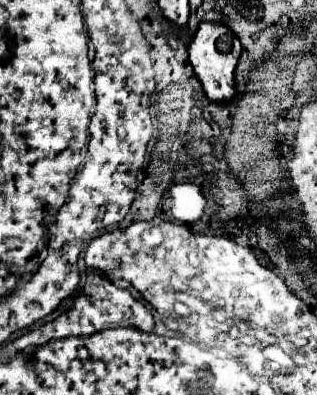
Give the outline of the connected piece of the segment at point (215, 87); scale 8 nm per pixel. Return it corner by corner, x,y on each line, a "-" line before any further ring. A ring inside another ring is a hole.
200,23
198,25
194,41
190,41
190,45
188,45
188,55
190,55
190,63
192,63
200,83
204,85
204,91
206,91
210,101
230,101
236,95
236,91
234,91
234,69
236,69
236,63
240,59
240,53
242,53
240,41
232,35
232,31
226,25
222,25
222,23
-
224,35
232,37
230,51
218,49
218,39

